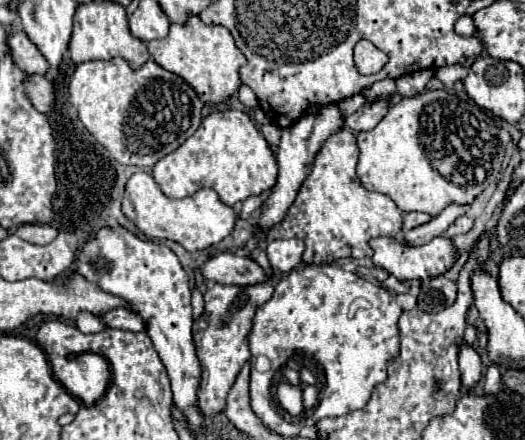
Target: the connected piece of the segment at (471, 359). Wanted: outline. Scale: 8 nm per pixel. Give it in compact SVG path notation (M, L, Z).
M462 345L460 347L460 355L458 355L458 363L460 363L460 373L462 373L462 391L468 391L472 385L478 383L480 375L482 375L482 363L480 363L480 355L468 347Z

